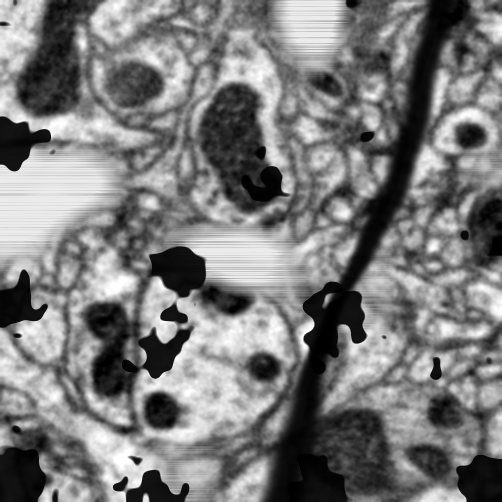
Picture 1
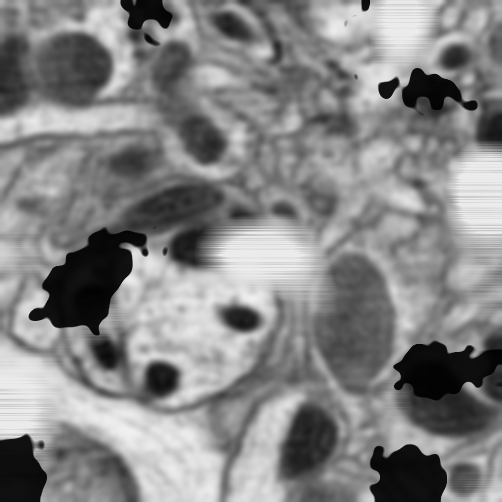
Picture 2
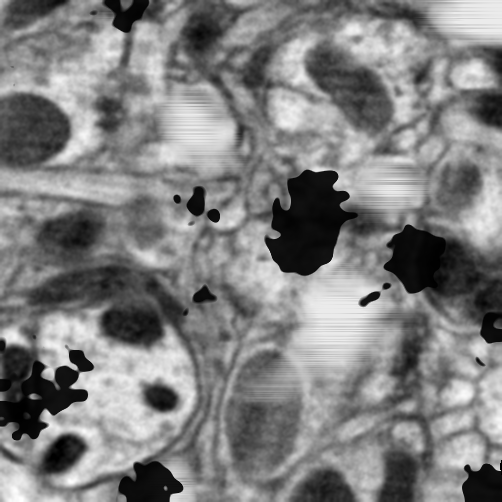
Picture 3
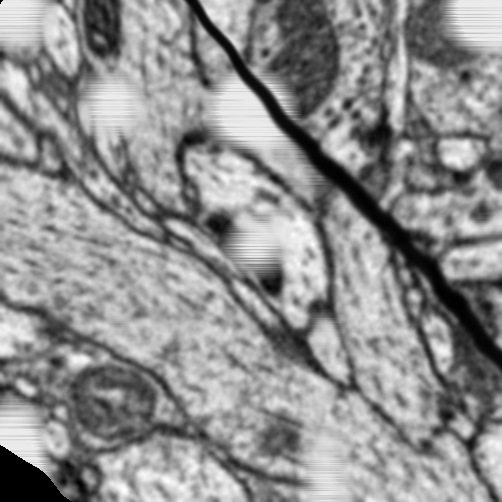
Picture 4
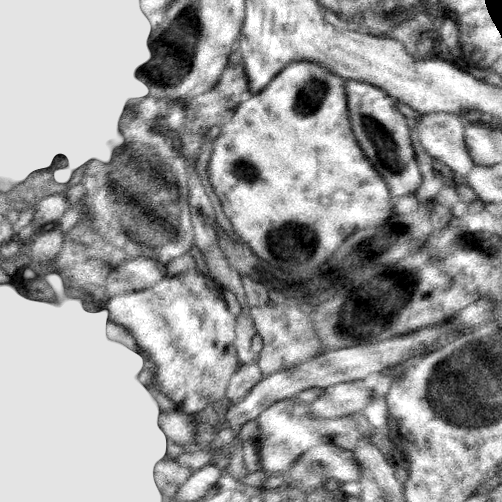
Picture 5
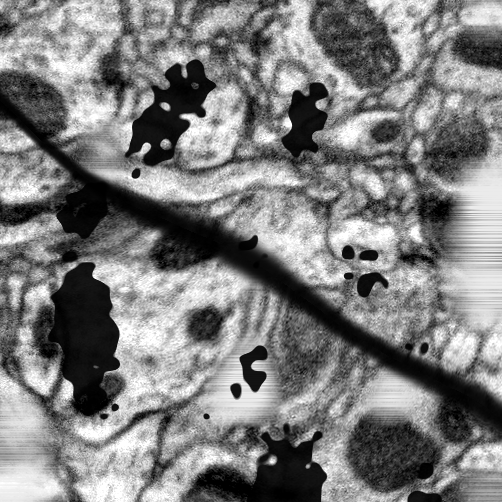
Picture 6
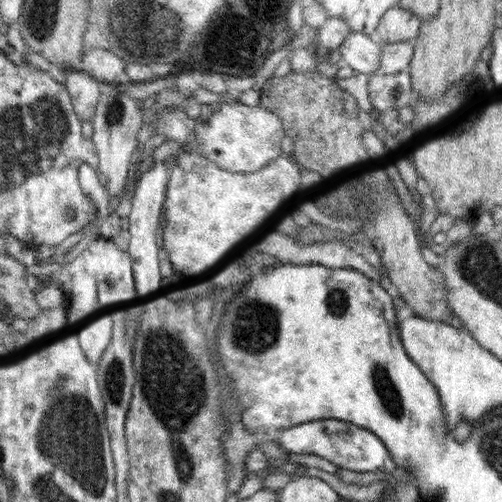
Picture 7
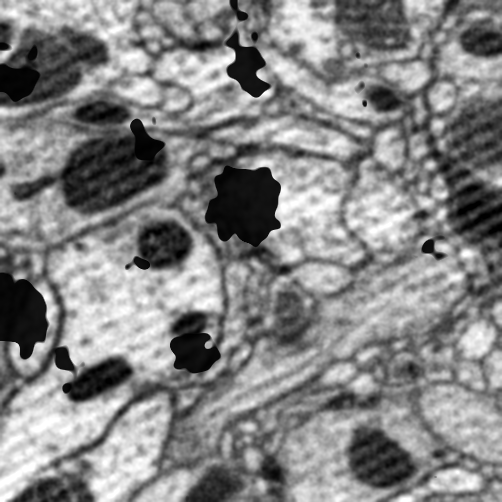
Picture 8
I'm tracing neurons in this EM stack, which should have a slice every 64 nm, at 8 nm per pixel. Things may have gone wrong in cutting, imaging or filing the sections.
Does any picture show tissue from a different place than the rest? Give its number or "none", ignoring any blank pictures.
4

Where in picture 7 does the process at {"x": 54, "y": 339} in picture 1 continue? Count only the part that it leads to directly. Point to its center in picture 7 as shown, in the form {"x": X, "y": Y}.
{"x": 309, "y": 494}

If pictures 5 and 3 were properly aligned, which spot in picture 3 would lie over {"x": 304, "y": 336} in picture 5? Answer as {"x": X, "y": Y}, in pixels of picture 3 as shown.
{"x": 148, "y": 234}

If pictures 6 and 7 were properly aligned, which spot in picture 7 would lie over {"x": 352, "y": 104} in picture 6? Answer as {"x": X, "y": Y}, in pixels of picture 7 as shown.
{"x": 89, "y": 139}

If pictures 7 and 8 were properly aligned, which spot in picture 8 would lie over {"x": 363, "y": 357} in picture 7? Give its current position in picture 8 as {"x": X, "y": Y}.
{"x": 128, "y": 358}

